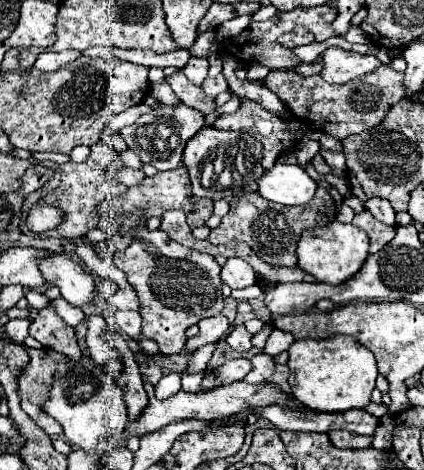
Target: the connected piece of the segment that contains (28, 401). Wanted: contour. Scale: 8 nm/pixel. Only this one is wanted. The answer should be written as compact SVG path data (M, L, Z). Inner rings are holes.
M26 350L30 356L30 362L22 368L18 376L18 396L20 406L28 414L28 418L42 428L50 438L56 438L62 434L62 426L54 422L50 416L46 416L40 408L42 398L46 398L46 392L50 390L52 374L56 372L56 364L60 360L66 360L66 356L54 352L54 350Z

